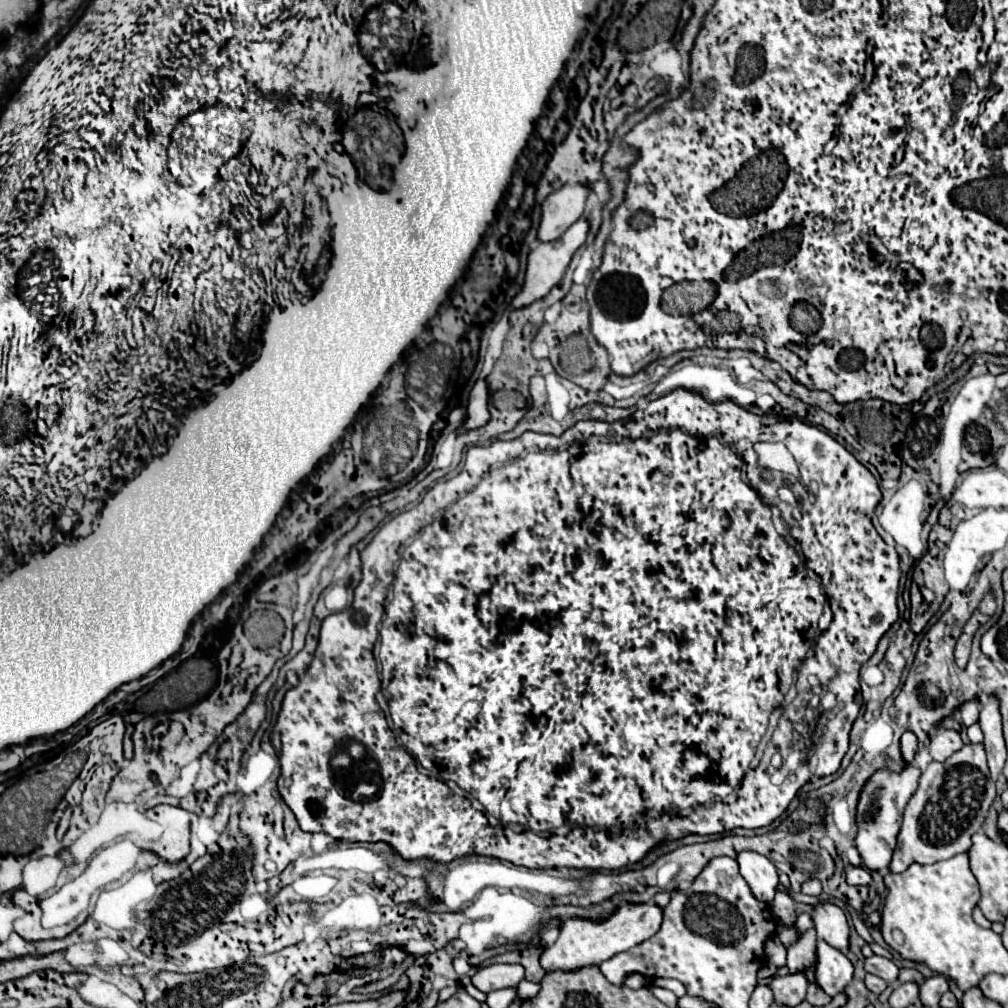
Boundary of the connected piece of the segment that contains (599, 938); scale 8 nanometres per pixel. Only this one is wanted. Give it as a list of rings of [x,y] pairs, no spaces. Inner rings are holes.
[[[653,901],[649,903],[623,903],[619,905],[607,919],[595,921],[595,919],[581,919],[581,917],[571,917],[565,919],[561,925],[559,939],[547,947],[541,955],[541,965],[543,969],[577,969],[577,967],[587,967],[593,963],[601,963],[621,951],[627,951],[645,939],[653,937],[663,921],[663,907],[655,905]]]

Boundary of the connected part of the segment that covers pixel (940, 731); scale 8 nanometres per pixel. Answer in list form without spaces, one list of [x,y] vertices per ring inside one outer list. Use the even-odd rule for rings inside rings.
[[[937,727],[935,735],[929,743],[929,753],[935,761],[945,761],[949,759],[955,751],[959,751],[963,747],[961,735],[955,729],[945,729],[945,727]]]

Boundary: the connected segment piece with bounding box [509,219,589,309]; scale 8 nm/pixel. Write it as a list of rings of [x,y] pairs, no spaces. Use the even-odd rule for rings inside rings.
[[[579,219],[577,223],[573,223],[563,237],[559,237],[557,241],[549,241],[549,243],[539,243],[537,249],[533,253],[529,253],[527,257],[527,271],[525,271],[525,281],[523,281],[523,287],[521,291],[513,297],[511,301],[511,309],[521,309],[521,307],[527,307],[531,305],[533,301],[537,299],[543,299],[563,277],[573,253],[585,243],[585,237],[587,237],[587,231],[589,231],[589,225],[585,219]]]

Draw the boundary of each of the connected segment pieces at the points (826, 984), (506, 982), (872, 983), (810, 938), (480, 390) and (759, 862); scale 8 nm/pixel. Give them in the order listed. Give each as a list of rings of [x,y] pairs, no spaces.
[[[825,941],[817,943],[817,985],[831,997],[841,993],[853,979],[853,963]]]
[[[495,963],[489,967],[479,969],[473,975],[473,985],[485,993],[495,991],[495,989],[505,989],[513,987],[525,977],[525,967],[523,965],[509,965],[509,963]]]
[[[867,975],[867,977],[865,977],[865,985],[867,985],[867,989],[873,991],[875,995],[879,995],[879,993],[887,987],[887,983],[885,983],[881,977],[877,977],[877,975]]]
[[[807,929],[799,937],[799,941],[787,949],[787,967],[789,967],[789,973],[803,971],[803,969],[811,967],[813,961],[815,961],[815,931]]]
[[[479,379],[471,393],[469,393],[469,405],[467,405],[467,417],[461,425],[461,433],[467,433],[471,429],[479,429],[489,421],[489,411],[487,411],[487,383]]]
[[[741,851],[737,855],[737,863],[741,867],[741,875],[747,881],[751,893],[759,901],[765,901],[769,905],[773,901],[773,895],[775,895],[777,883],[779,883],[775,865],[767,857],[763,857],[755,851]]]

